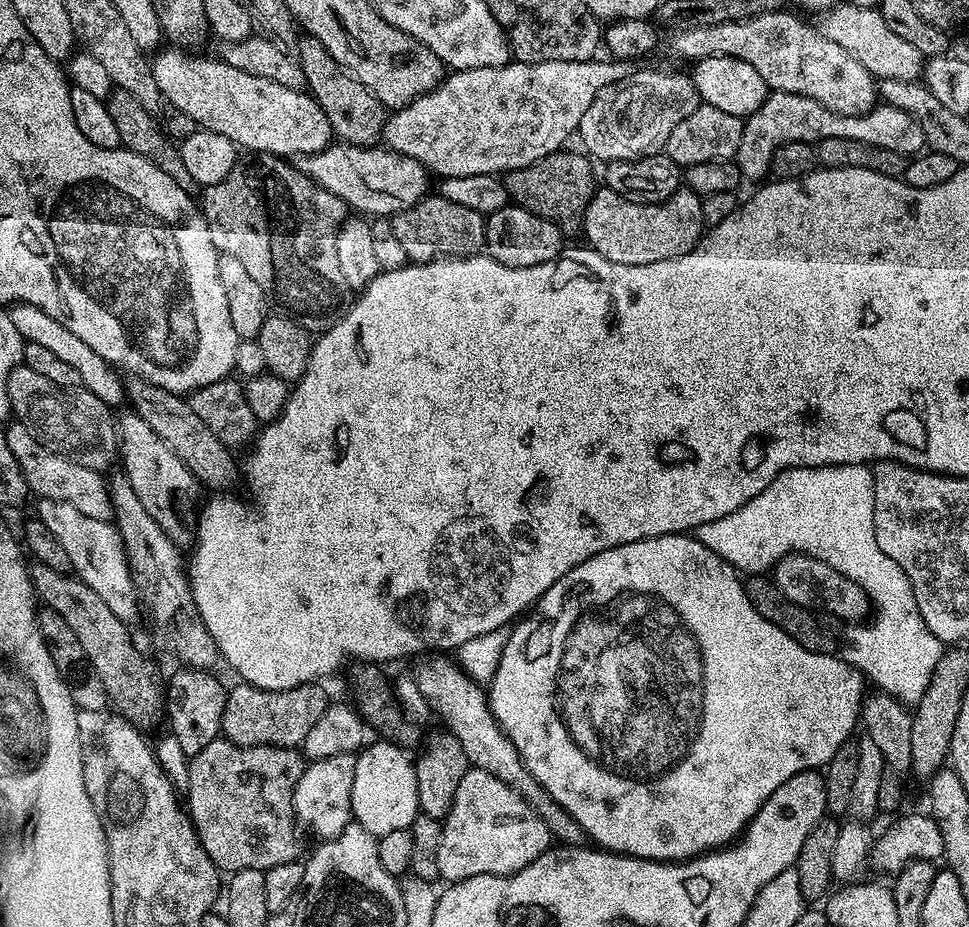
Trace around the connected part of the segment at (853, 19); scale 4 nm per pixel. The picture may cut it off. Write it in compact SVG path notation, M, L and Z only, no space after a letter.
M840 2L835 8L823 13L819 20L819 32L830 42L836 42L838 46L842 46L842 50L846 50L846 54L858 58L858 62L862 62L862 66L866 66L866 70L870 70L872 76L880 80L919 81L921 79L926 63L925 57L921 56L918 50L914 50L914 46L910 46L910 42L898 38L898 34L890 31L890 26L886 26L886 22L882 22L879 7L863 8L854 6L850 2Z

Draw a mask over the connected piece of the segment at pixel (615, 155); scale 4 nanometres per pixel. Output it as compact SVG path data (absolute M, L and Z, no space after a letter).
M632 72L606 86L590 102L578 129L583 151L597 161L641 160L665 151L674 126L688 118L702 101L691 75L680 72Z

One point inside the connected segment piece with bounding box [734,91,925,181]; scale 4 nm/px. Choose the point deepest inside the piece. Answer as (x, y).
(783, 118)

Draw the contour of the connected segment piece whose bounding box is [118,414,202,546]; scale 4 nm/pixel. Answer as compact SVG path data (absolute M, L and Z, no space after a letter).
M135 414L120 416L118 420L120 433L119 459L124 462L122 475L134 486L134 494L138 494L138 502L146 506L146 514L162 526L164 533L178 546L191 545L194 540L194 529L198 523L198 501L201 499L201 485L196 475L150 430L150 425L142 417Z

